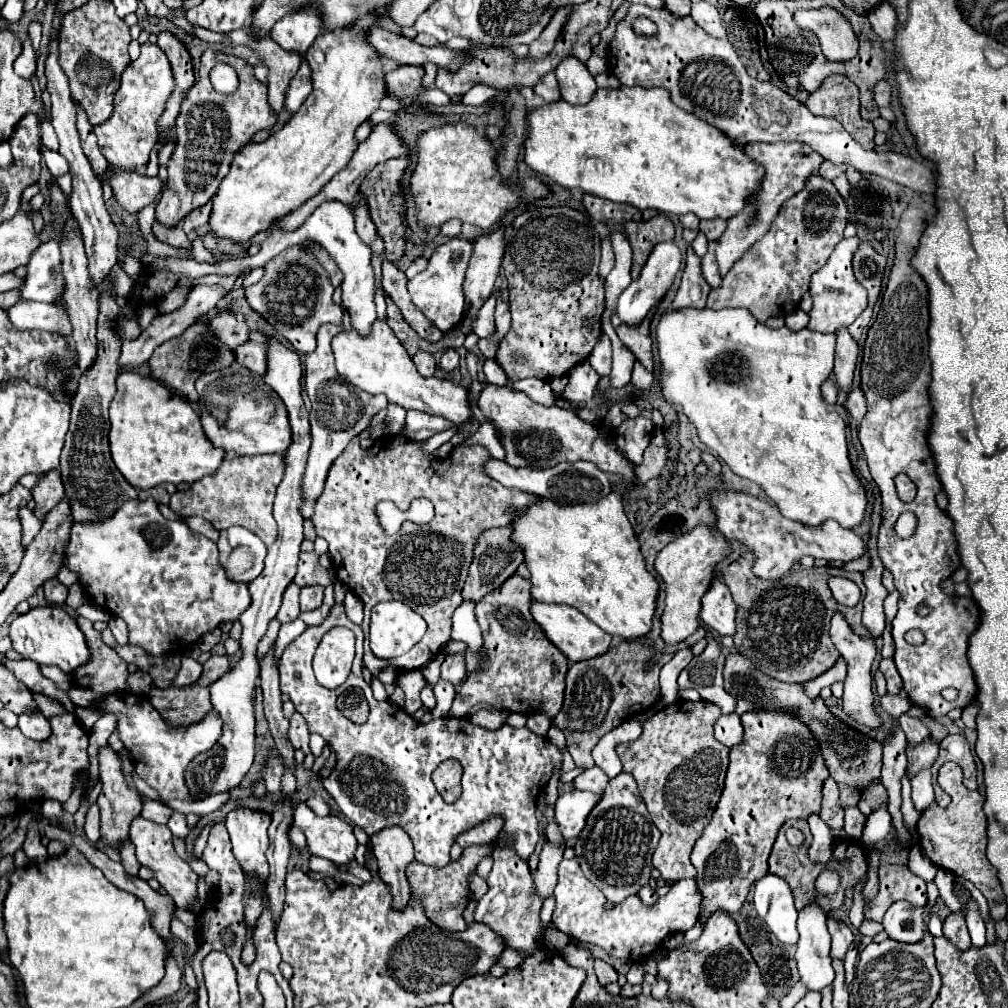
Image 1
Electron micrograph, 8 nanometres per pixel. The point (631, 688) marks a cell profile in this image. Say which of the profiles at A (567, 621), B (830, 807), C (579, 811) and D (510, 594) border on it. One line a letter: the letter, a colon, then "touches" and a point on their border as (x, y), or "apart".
A: touches (592, 657)
B: apart
C: apart
D: touches (563, 692)

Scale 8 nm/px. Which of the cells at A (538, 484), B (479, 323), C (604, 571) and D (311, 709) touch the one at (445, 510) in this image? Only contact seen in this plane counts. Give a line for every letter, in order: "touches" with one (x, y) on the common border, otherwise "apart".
A: touches (500, 482)
B: apart
C: touches (530, 503)
D: touches (363, 644)

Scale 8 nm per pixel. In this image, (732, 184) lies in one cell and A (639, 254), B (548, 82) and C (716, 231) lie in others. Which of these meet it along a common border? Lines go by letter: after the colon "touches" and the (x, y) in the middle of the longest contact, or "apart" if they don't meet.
A: touches (667, 214)
B: touches (553, 101)
C: touches (714, 218)

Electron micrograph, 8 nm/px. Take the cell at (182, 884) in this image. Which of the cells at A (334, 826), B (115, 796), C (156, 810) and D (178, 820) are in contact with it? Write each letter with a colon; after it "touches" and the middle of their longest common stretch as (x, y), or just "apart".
A: apart
B: touches (130, 823)
C: touches (152, 820)
D: touches (169, 829)

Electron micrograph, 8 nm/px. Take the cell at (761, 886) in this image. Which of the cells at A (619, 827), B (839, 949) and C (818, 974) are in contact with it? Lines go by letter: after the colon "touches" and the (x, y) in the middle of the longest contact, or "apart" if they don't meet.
A: apart
B: apart
C: touches (797, 928)

